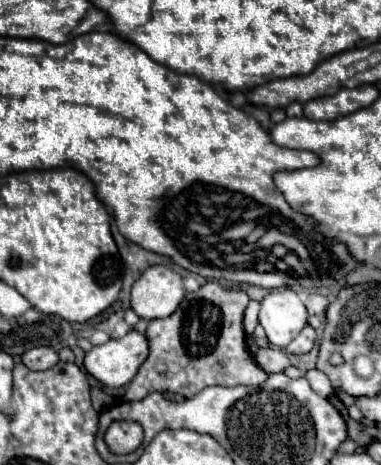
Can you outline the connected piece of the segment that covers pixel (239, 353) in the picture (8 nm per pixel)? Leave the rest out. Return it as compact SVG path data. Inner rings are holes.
M206 282L200 290L186 294L180 308L172 316L164 320L150 320L146 328L146 340L148 340L150 354L140 366L134 380L128 384L124 400L142 400L144 396L152 392L162 392L162 394L172 392L184 398L192 398L202 388L214 386L214 384L216 386L240 386L240 384L260 386L264 384L264 380L268 380L268 372L264 372L256 364L252 352L248 352L248 346L246 346L246 332L244 332L242 318L244 318L244 310L248 302L250 298L242 290L226 290L218 282Z

